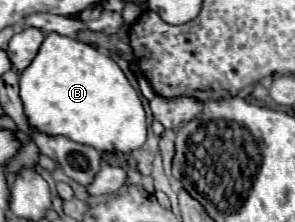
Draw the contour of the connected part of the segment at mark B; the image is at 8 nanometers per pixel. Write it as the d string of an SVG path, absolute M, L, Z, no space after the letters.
M51 32L45 36L37 56L19 76L19 96L23 102L23 112L31 128L47 136L67 136L73 142L87 144L99 152L131 152L145 144L147 126L145 110L135 88L129 84L123 70L115 60L103 56L97 48L69 36Z

